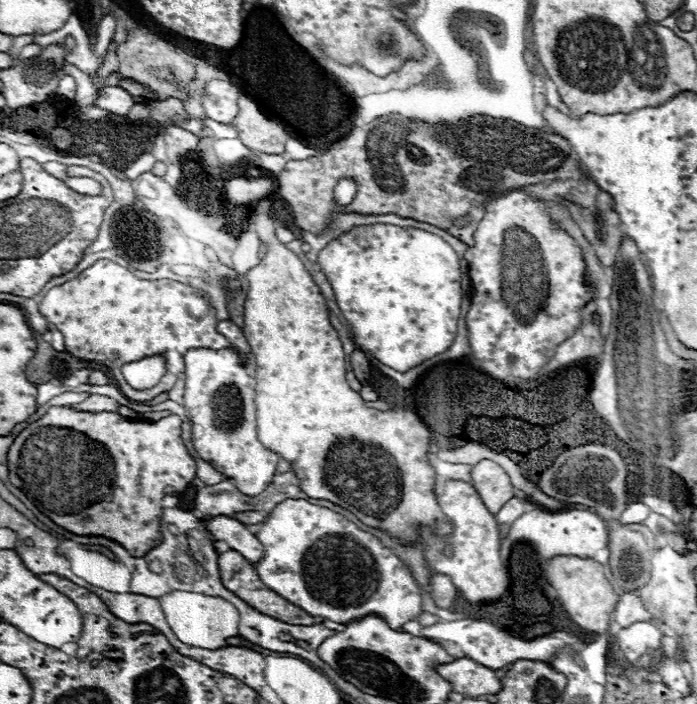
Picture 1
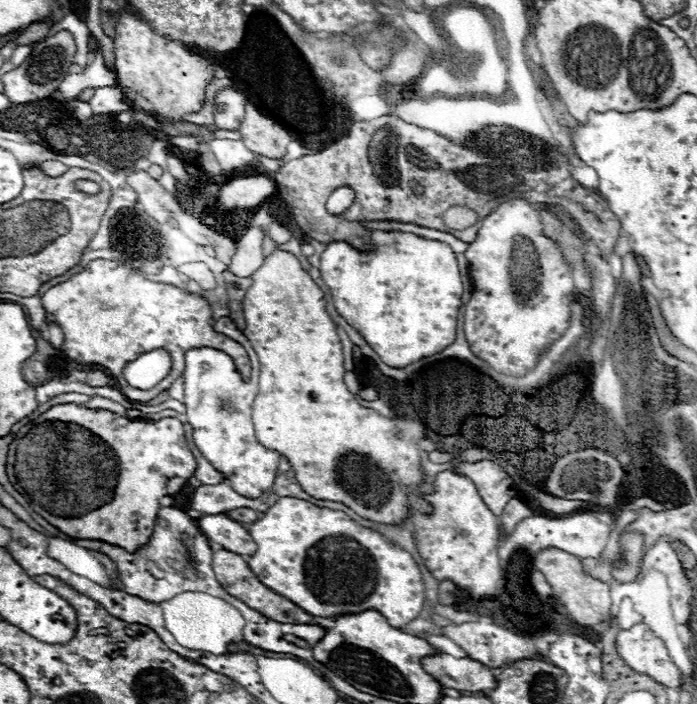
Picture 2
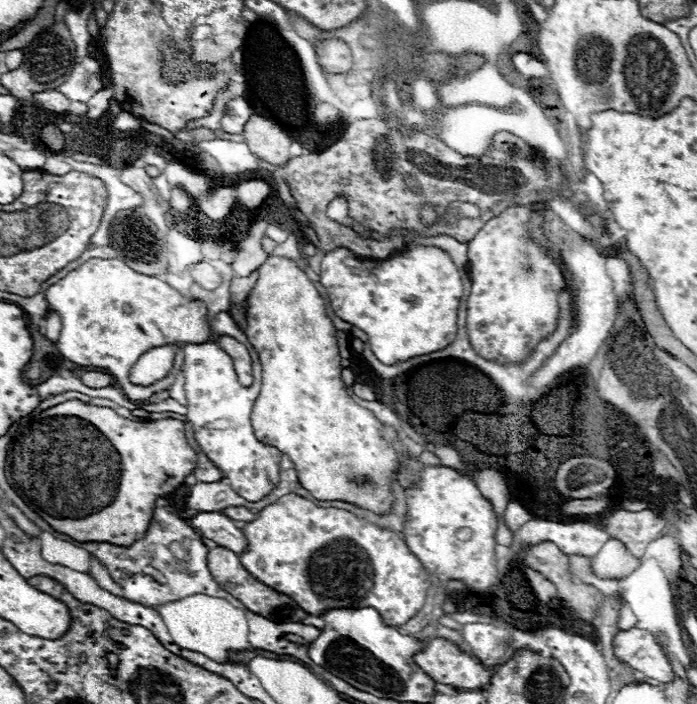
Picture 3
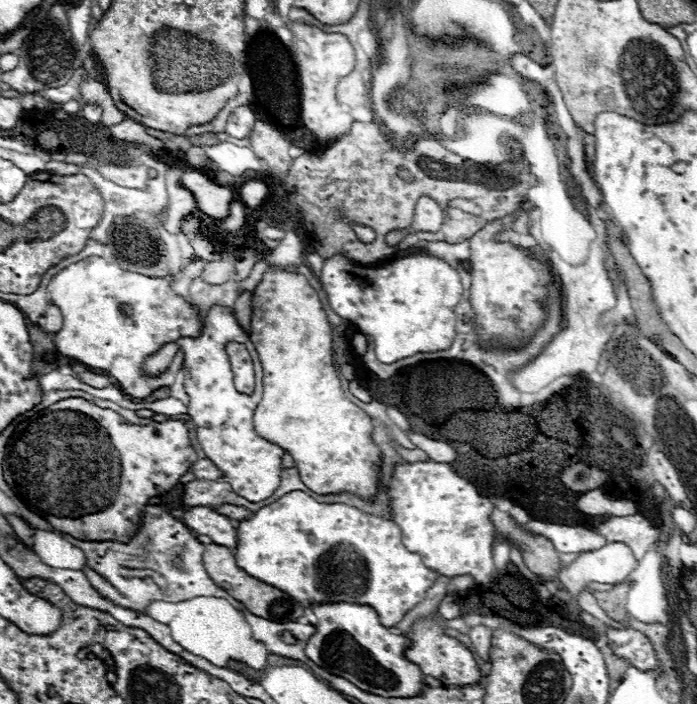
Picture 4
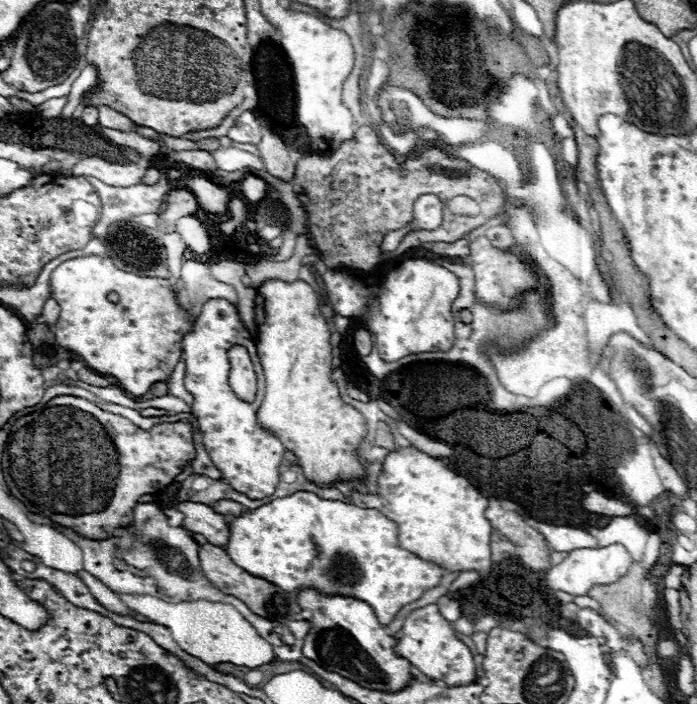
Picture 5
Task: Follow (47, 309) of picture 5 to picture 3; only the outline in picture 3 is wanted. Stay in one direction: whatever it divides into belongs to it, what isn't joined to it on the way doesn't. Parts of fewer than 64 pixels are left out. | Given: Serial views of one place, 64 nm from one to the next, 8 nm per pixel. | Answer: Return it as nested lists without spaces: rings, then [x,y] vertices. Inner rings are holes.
[[[48,310],[48,316],[46,316],[46,332],[44,332],[44,336],[50,338],[52,342],[56,342],[58,336],[60,336],[60,326],[62,326],[60,316],[58,316],[54,310]]]

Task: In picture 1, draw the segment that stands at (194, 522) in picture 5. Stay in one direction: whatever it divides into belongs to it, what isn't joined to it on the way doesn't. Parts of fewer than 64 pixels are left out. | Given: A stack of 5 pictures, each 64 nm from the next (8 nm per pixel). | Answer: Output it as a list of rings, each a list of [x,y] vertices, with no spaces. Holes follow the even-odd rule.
[[[214,516],[214,518],[206,518],[204,526],[214,540],[226,542],[232,550],[240,552],[252,564],[262,558],[264,550],[262,550],[258,538],[238,520],[230,518],[230,516]]]

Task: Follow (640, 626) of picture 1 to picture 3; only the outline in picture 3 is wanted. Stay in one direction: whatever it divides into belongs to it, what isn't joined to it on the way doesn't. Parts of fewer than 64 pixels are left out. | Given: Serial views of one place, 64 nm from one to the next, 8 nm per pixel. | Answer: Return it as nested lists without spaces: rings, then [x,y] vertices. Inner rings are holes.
[[[620,630],[614,636],[614,646],[620,660],[628,662],[634,670],[644,672],[648,678],[656,678],[660,682],[670,682],[674,678],[672,664],[666,660],[662,648],[648,630]]]

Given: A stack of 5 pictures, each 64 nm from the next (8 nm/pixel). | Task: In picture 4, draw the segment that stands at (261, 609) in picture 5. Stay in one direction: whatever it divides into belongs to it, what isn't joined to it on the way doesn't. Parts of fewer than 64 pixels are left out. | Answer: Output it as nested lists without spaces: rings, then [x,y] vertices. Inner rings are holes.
[[[208,544],[208,546],[204,546],[202,562],[204,562],[204,568],[206,568],[208,576],[216,582],[216,586],[220,586],[222,590],[226,590],[236,600],[240,600],[252,614],[262,616],[266,620],[274,620],[274,622],[296,620],[296,618],[300,618],[304,614],[304,608],[292,596],[288,596],[286,592],[282,592],[282,590],[278,590],[278,588],[274,588],[274,586],[258,580],[258,578],[252,578],[242,568],[238,568],[238,564],[236,564],[230,548]]]

